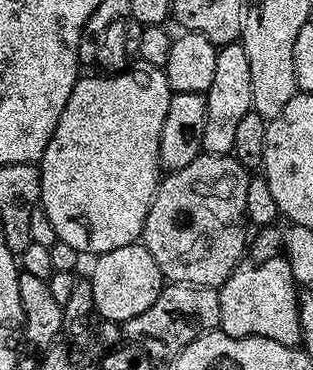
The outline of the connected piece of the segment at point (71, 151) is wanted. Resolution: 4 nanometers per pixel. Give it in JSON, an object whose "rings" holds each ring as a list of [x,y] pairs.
{"rings":[[[138,61],[127,66],[117,73],[99,73],[79,78],[77,85],[72,89],[72,97],[68,97],[68,105],[64,105],[64,113],[60,113],[60,121],[48,141],[40,160],[42,172],[42,202],[40,209],[48,213],[48,221],[52,221],[52,229],[56,229],[58,241],[71,246],[74,251],[97,257],[108,253],[112,249],[120,249],[120,245],[137,243],[142,238],[144,221],[148,217],[148,209],[158,191],[160,182],[160,129],[164,129],[164,116],[168,113],[168,101],[172,94],[168,85],[168,77],[161,67],[153,67]]]}

